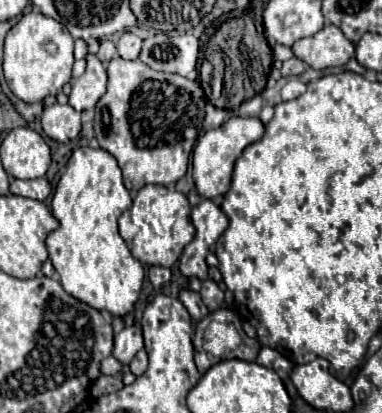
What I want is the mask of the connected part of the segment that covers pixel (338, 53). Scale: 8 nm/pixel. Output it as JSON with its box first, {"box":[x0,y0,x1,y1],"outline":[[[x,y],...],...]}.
{"box":[292,24,354,70],"outline":[[[326,24],[314,36],[296,40],[292,44],[292,52],[310,68],[324,70],[344,66],[354,56],[354,44],[342,34],[338,26]]]}

